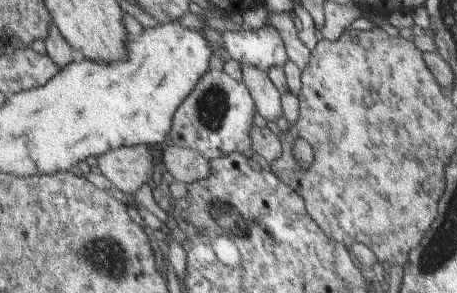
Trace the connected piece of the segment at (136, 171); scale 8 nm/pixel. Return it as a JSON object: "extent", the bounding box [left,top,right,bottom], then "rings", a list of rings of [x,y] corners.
{"extent":[97,144,153,193],"rings":[[[145,144],[109,150],[97,160],[101,174],[125,193],[137,193],[153,175],[153,155]]]}

